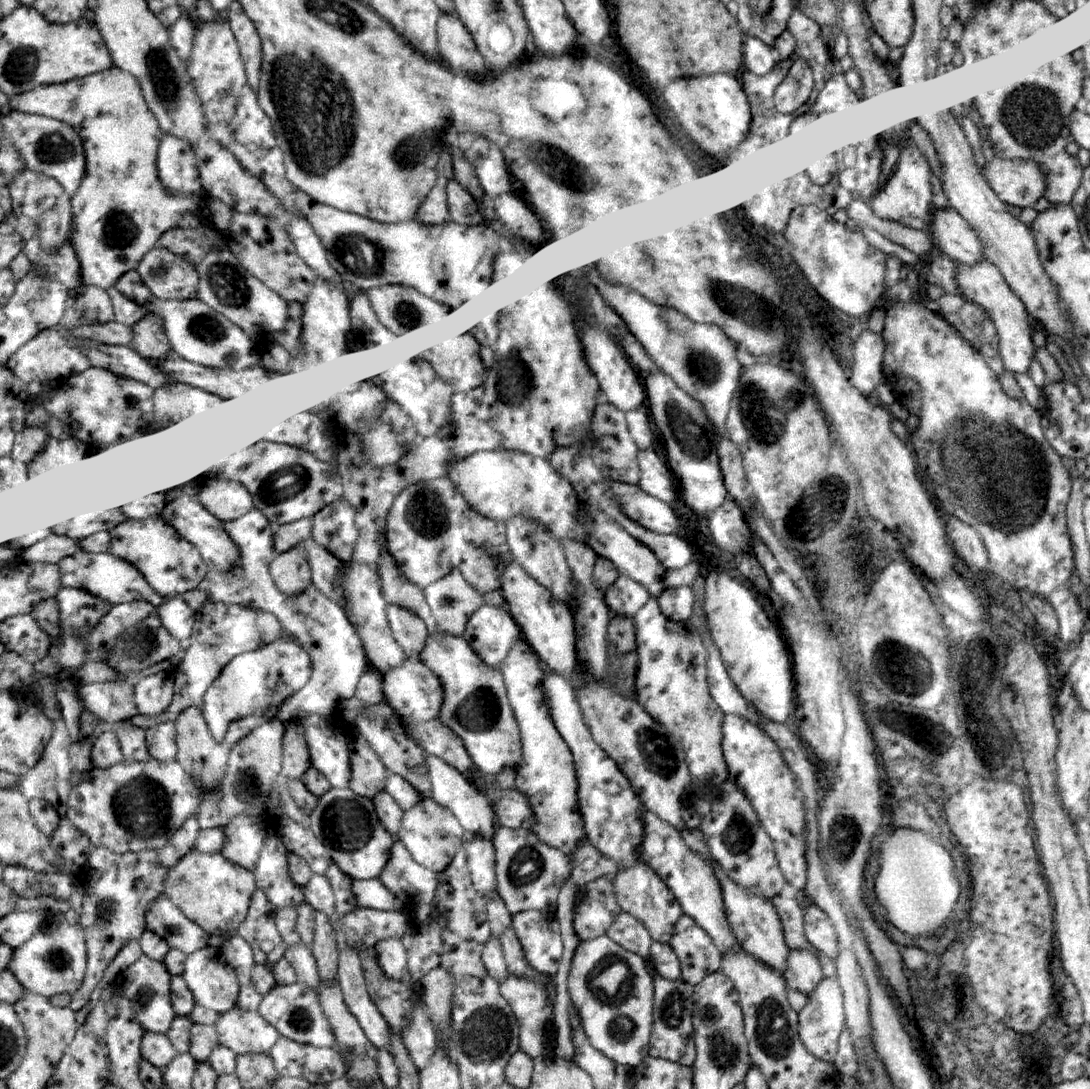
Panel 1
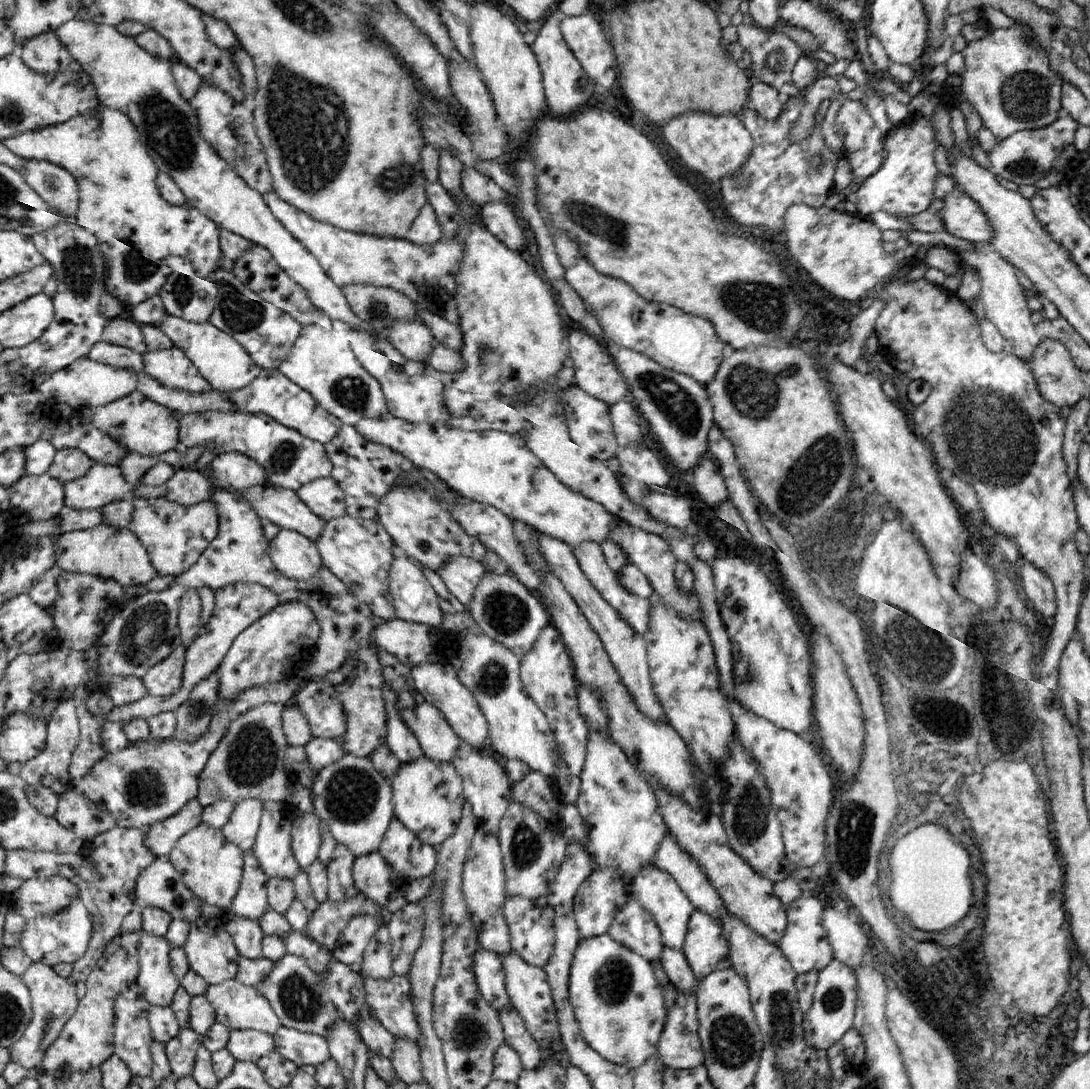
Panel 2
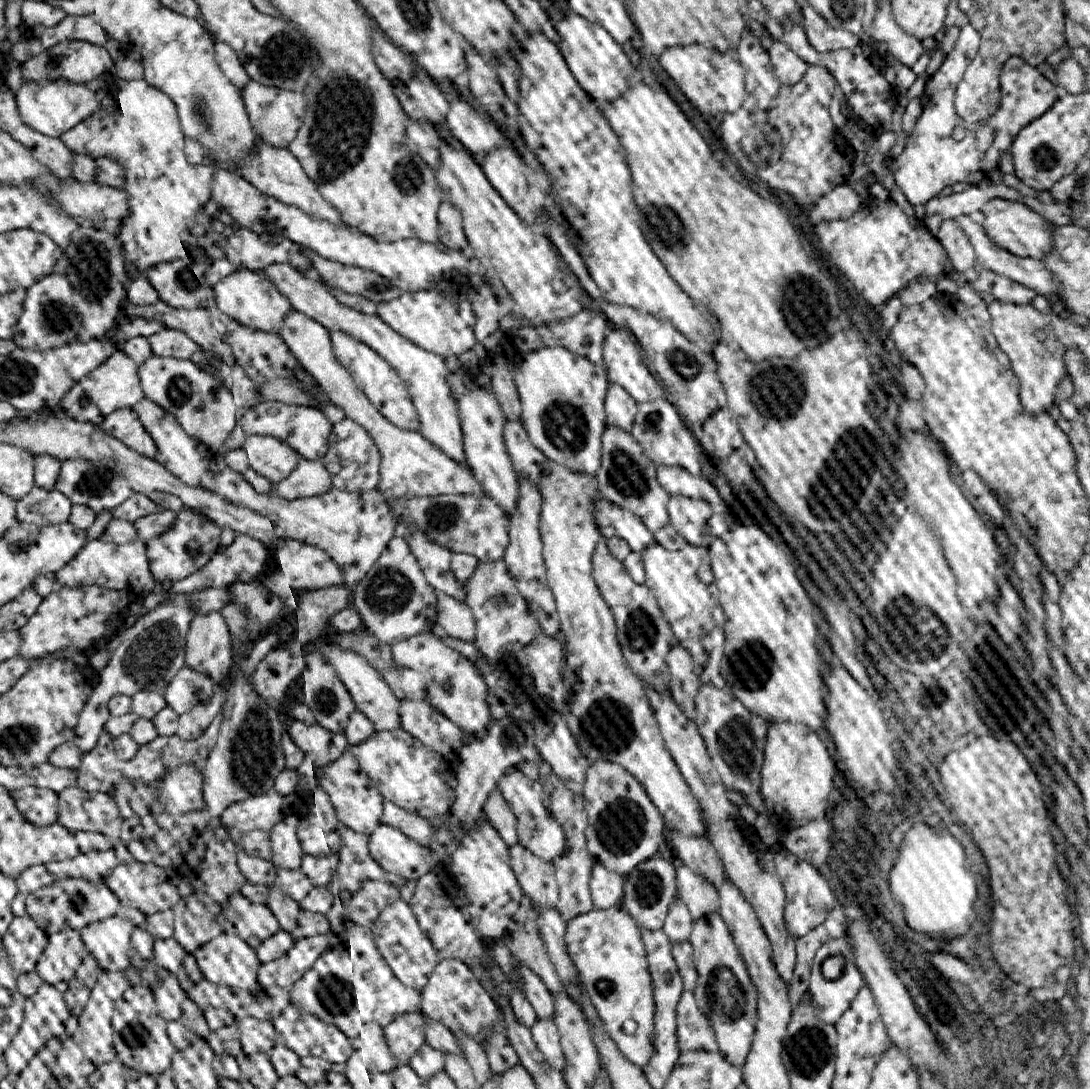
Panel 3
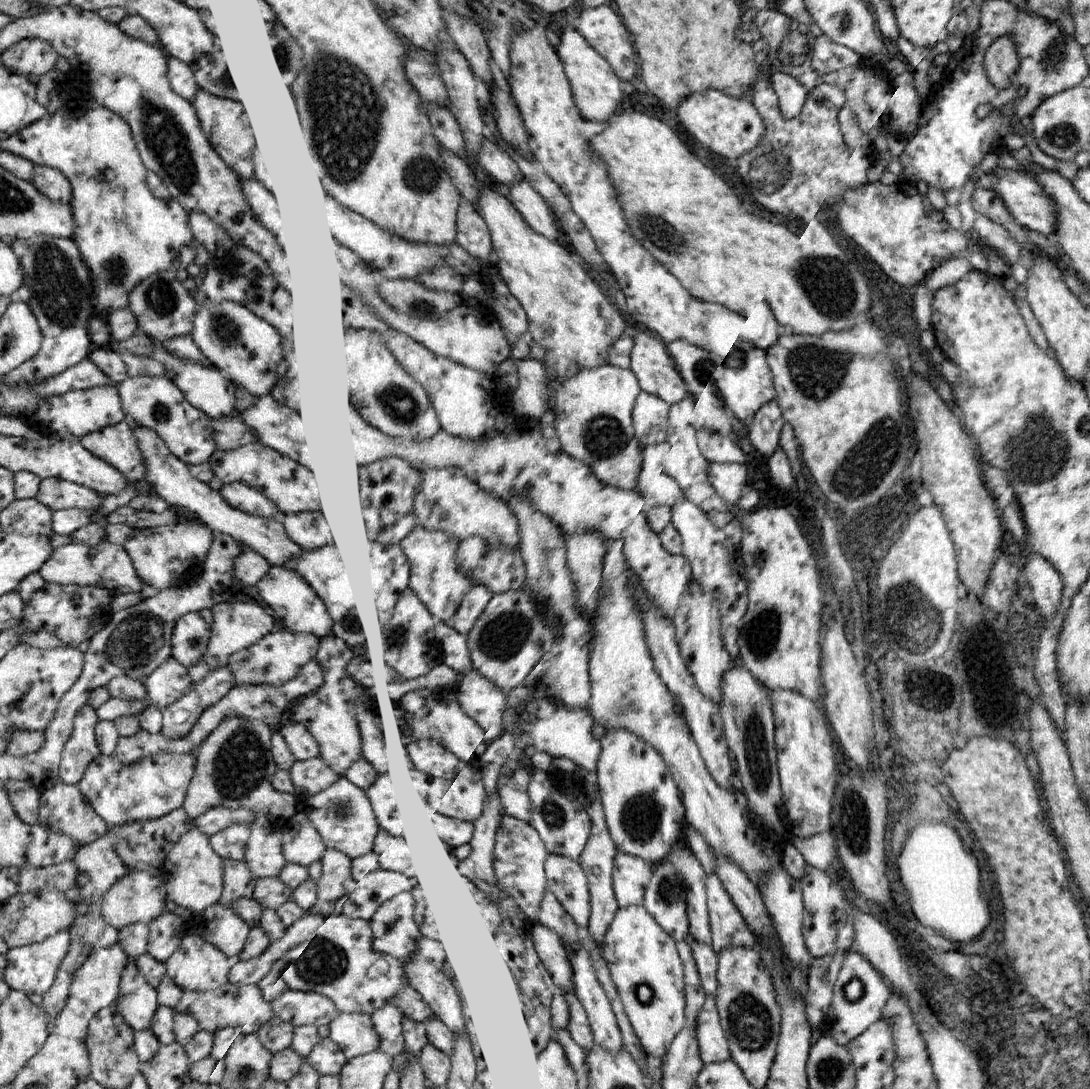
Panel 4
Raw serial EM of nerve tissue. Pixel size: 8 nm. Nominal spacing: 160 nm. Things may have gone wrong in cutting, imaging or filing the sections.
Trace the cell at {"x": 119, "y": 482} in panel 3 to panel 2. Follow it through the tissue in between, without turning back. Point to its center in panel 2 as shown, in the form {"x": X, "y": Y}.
{"x": 71, "y": 464}

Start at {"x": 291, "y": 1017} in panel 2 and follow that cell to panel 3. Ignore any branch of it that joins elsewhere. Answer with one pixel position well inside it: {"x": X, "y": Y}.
{"x": 348, "y": 987}

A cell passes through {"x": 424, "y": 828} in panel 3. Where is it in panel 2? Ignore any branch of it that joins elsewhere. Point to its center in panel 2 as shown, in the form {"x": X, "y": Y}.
{"x": 411, "y": 859}

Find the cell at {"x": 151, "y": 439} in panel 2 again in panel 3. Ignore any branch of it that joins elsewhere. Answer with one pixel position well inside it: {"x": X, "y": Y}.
{"x": 126, "y": 425}

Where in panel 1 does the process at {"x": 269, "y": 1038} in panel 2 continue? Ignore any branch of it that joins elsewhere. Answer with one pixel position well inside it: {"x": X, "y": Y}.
{"x": 258, "y": 1072}

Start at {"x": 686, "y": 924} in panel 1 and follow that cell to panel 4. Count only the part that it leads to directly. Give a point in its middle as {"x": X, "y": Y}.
{"x": 727, "y": 925}

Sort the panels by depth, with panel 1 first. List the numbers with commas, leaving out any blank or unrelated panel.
1, 2, 4, 3

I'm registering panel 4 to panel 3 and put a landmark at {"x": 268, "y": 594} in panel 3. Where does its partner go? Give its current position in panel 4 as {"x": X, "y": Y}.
{"x": 263, "y": 606}

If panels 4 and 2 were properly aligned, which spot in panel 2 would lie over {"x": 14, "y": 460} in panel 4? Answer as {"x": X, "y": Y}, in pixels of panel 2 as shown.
{"x": 38, "y": 428}

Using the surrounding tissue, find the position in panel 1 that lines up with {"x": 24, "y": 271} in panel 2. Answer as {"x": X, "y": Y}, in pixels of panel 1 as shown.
{"x": 4, "y": 232}

